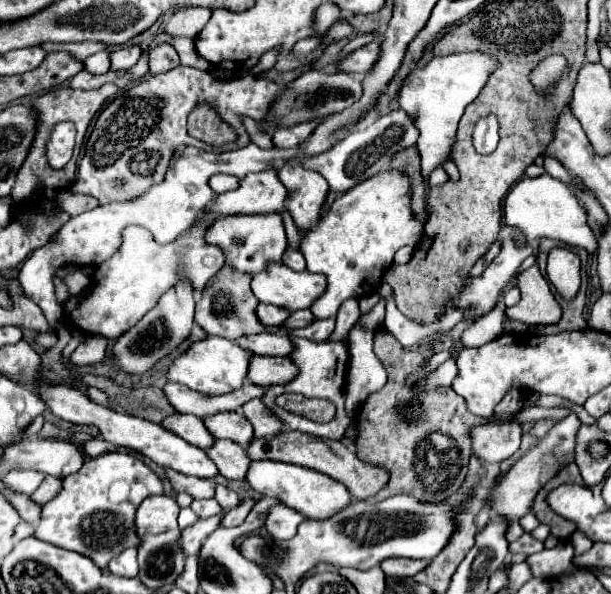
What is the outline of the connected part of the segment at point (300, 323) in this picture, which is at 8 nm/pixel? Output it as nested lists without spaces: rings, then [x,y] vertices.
[[[296,310],[296,312],[292,312],[288,316],[288,320],[282,326],[288,328],[288,330],[294,330],[294,328],[304,328],[304,326],[308,326],[312,322],[314,322],[314,316],[312,316],[310,310]]]

